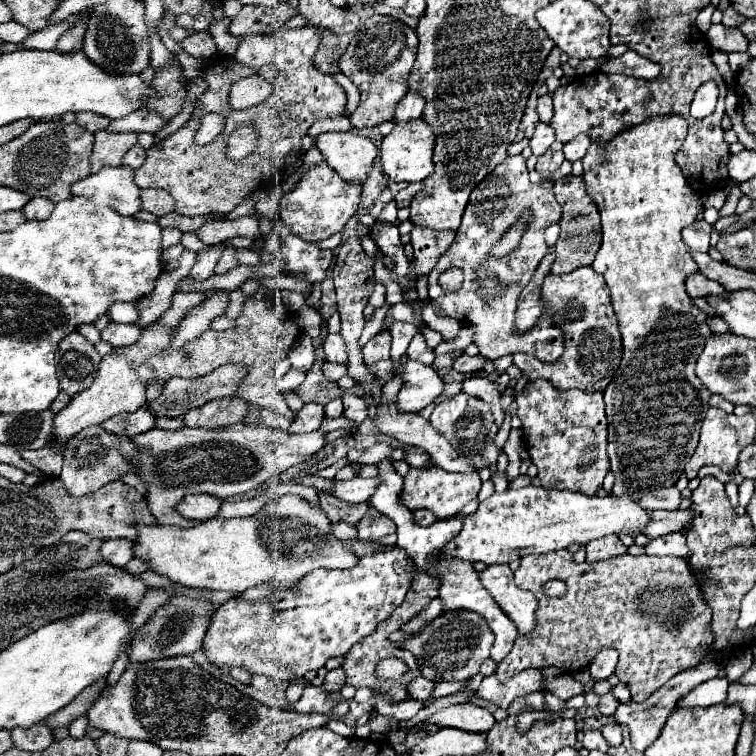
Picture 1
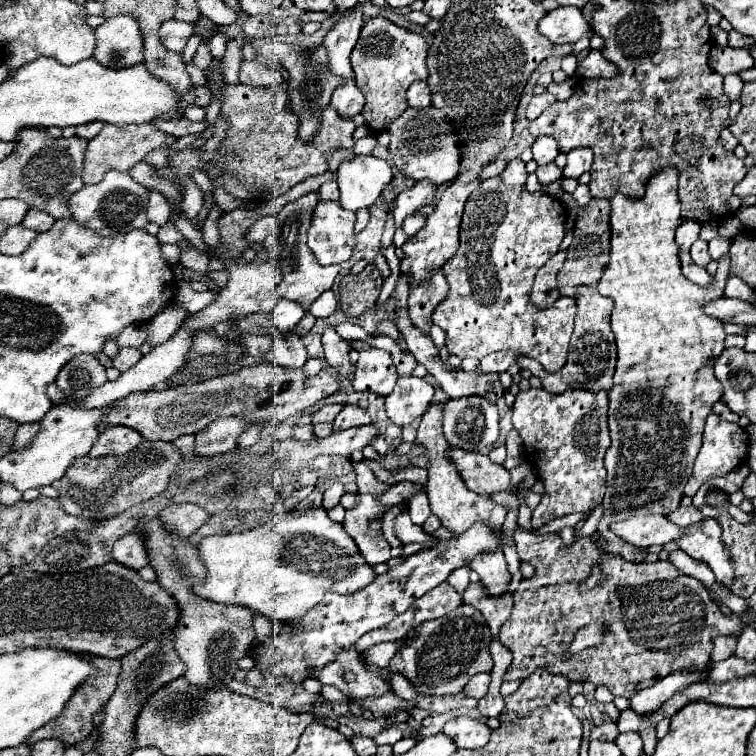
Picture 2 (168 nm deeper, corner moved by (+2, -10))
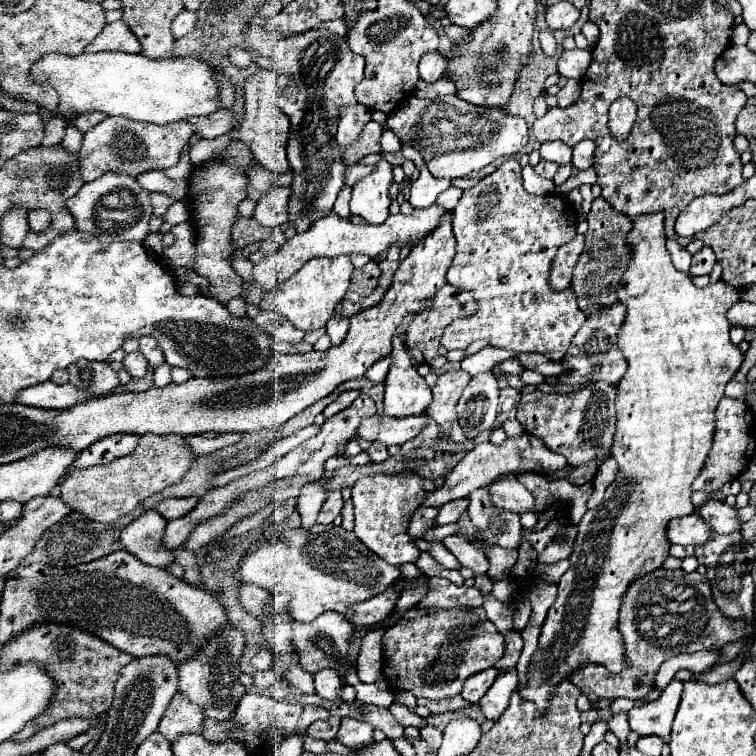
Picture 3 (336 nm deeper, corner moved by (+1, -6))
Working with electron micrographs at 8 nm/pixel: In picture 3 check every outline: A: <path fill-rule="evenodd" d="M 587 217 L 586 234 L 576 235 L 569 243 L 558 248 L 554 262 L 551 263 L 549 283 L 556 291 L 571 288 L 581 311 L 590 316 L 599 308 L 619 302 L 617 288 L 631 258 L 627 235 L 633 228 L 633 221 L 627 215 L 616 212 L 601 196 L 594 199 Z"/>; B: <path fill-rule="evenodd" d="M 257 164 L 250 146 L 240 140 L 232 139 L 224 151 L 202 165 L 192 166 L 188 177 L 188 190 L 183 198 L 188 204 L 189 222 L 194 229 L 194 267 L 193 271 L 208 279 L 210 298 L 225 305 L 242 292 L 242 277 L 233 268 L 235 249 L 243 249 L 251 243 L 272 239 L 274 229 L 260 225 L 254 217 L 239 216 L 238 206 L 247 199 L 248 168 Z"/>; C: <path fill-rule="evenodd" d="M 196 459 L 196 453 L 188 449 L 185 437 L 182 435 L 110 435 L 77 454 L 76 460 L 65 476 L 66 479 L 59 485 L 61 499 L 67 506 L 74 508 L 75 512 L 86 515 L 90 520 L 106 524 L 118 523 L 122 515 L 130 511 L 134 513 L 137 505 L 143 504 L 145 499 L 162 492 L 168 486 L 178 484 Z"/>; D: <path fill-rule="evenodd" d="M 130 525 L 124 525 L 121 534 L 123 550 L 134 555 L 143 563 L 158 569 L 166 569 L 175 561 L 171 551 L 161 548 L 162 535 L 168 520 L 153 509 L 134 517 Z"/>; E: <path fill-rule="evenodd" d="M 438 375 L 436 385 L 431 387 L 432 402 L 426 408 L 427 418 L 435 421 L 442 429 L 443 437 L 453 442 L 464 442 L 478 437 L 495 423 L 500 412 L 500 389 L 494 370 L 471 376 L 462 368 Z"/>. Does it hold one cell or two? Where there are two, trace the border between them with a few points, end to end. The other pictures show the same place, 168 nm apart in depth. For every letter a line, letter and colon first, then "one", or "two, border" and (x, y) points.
A: two, border (585, 235), (583, 250), (572, 269), (571, 287)
B: two, border (238, 215), (231, 229), (231, 242), (235, 248)
C: two, border (139, 436), (137, 444), (129, 454), (114, 458), (109, 463), (70, 469)
D: one
E: two, border (471, 376), (455, 404), (459, 426), (467, 437)

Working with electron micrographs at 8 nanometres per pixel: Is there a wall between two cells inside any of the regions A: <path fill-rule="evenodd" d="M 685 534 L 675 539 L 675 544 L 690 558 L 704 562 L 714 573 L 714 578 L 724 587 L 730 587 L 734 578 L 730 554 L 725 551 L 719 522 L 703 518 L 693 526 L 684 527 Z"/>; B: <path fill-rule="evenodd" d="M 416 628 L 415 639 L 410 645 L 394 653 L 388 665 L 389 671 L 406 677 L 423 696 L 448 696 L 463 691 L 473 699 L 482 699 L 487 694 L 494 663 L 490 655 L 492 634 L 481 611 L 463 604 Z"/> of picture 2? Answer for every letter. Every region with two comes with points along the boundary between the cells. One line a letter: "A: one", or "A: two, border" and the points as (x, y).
A: one
B: two, border (489, 673), (480, 672), (475, 674), (464, 685), (463, 690)

